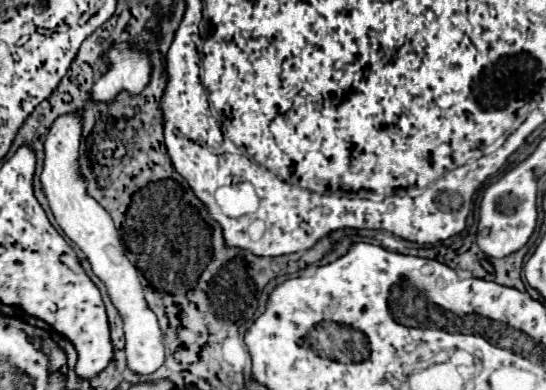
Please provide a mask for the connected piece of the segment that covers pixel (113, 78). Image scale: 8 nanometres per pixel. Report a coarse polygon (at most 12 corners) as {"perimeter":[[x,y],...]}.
{"perimeter":[[130,44],[106,52],[110,70],[92,98],[110,102],[120,90],[142,92],[150,56]]}

